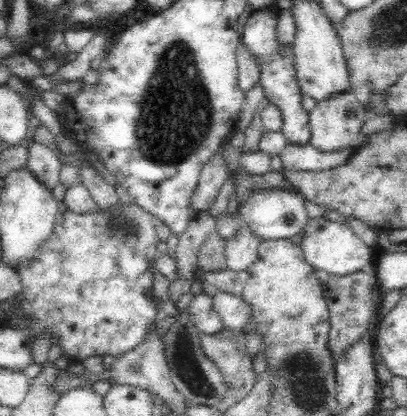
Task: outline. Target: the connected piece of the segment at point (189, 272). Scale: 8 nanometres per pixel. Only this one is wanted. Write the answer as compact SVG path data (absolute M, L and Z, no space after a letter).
M209 210L199 212L188 223L185 232L180 234L175 247L176 262L179 276L193 280L194 269L198 266L197 256L200 247L208 234L215 230L215 216Z

